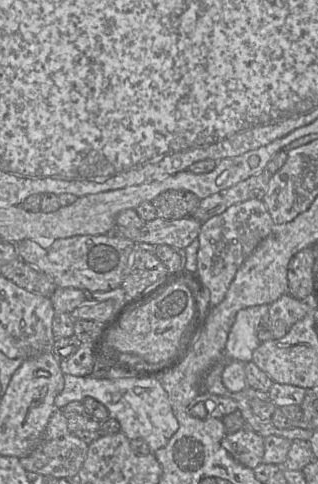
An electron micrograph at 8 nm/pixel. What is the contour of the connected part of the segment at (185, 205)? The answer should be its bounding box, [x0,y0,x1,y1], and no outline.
[153,190,200,219]

